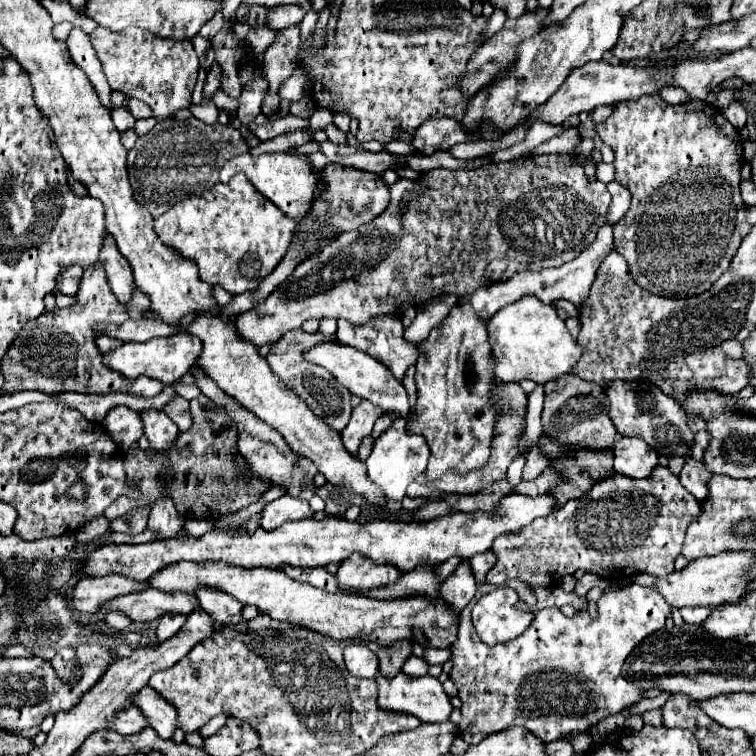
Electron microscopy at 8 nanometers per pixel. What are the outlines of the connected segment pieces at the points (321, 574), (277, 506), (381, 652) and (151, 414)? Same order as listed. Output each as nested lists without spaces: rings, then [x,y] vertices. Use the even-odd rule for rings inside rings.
[[[285,568],[285,574],[297,582],[307,582],[315,588],[327,588],[327,592],[339,592],[335,588],[335,576],[329,574],[325,568]]]
[[[281,496],[279,500],[273,500],[263,508],[259,524],[263,530],[271,532],[287,520],[303,520],[303,518],[311,518],[311,516],[313,516],[313,512],[309,508],[309,502],[291,500],[291,496]]]
[[[369,644],[369,648],[379,658],[379,668],[387,668],[387,676],[395,676],[401,670],[407,656],[411,656],[411,644],[391,644],[391,648],[383,648],[379,644]]]
[[[141,410],[139,414],[151,448],[157,452],[167,452],[179,432],[175,422],[163,410]]]

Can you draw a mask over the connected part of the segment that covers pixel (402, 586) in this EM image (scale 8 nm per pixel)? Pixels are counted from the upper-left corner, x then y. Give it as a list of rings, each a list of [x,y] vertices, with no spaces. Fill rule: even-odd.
[[[415,568],[415,572],[401,574],[399,580],[387,588],[375,588],[375,592],[367,592],[371,598],[389,600],[399,596],[415,596],[415,592],[425,596],[437,596],[439,582],[433,576],[433,568]]]

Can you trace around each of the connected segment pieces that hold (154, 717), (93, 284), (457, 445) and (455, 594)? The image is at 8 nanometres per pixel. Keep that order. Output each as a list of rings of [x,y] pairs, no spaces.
[[[145,686],[139,690],[135,696],[135,706],[141,708],[141,712],[147,716],[149,726],[161,736],[161,738],[171,738],[173,732],[177,730],[179,722],[179,712],[173,704],[169,704],[159,692],[155,692],[151,686]]]
[[[97,262],[85,270],[79,292],[77,304],[65,310],[53,310],[39,316],[39,320],[31,320],[23,332],[19,332],[19,340],[11,346],[3,360],[1,374],[5,376],[5,384],[1,394],[5,392],[21,392],[21,390],[37,390],[45,394],[53,392],[79,392],[79,394],[111,394],[111,392],[125,392],[141,398],[153,398],[163,390],[163,384],[157,380],[123,380],[119,372],[111,372],[103,360],[101,352],[95,346],[95,338],[99,336],[93,332],[93,324],[99,322],[123,322],[127,320],[125,304],[115,300],[111,286],[107,284],[103,266]]]
[[[457,302],[445,320],[431,330],[431,334],[417,344],[419,358],[417,358],[417,402],[415,412],[407,420],[407,432],[421,434],[431,450],[429,464],[425,470],[427,480],[439,480],[445,472],[453,472],[459,476],[467,476],[473,470],[479,470],[487,464],[491,454],[491,440],[493,428],[499,420],[499,412],[493,404],[493,382],[495,382],[495,358],[491,356],[491,344],[487,334],[487,320],[483,320],[469,302]]]
[[[463,560],[455,572],[451,572],[441,586],[441,596],[443,600],[449,600],[451,604],[455,604],[455,608],[459,608],[459,612],[465,608],[465,604],[469,604],[473,600],[477,592],[477,578],[475,572],[469,564],[469,560]]]

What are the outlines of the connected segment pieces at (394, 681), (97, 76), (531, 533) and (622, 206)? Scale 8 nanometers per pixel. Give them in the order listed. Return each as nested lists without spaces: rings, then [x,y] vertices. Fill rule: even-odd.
[[[399,672],[395,678],[377,678],[377,706],[381,710],[391,710],[391,712],[403,712],[403,714],[413,714],[421,722],[443,722],[449,720],[449,714],[453,710],[449,696],[445,694],[441,682],[429,674],[421,678],[411,678],[403,672]]]
[[[73,28],[69,38],[65,40],[65,44],[69,48],[69,54],[71,54],[73,62],[87,74],[87,78],[93,84],[101,104],[111,108],[111,100],[109,100],[111,88],[109,88],[107,78],[105,78],[105,74],[101,70],[99,58],[95,56],[95,48],[93,48],[93,44],[89,40],[89,34],[85,34],[81,28]]]
[[[655,468],[649,478],[629,478],[615,474],[611,478],[595,482],[587,498],[587,502],[567,502],[555,512],[555,516],[535,520],[535,524],[529,524],[523,532],[519,532],[519,536],[499,536],[493,548],[497,554],[497,564],[511,564],[511,568],[491,568],[485,576],[485,582],[503,584],[505,580],[519,578],[535,588],[553,588],[563,576],[575,574],[581,568],[599,574],[605,580],[619,580],[623,576],[629,578],[637,572],[649,572],[653,576],[673,572],[673,562],[681,554],[687,524],[699,514],[699,502],[679,484],[679,478],[671,474],[669,468]]]
[[[609,182],[607,184],[607,190],[613,198],[611,202],[611,208],[607,212],[607,222],[617,222],[621,220],[621,216],[629,210],[629,204],[631,204],[631,192],[627,192],[627,188],[623,188],[619,182]]]

